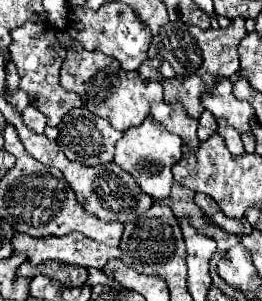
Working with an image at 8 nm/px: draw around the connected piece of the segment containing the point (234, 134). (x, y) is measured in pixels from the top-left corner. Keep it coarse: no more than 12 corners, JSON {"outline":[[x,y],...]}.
{"outline":[[217,120],[229,152],[243,154],[239,132],[227,120]]}

